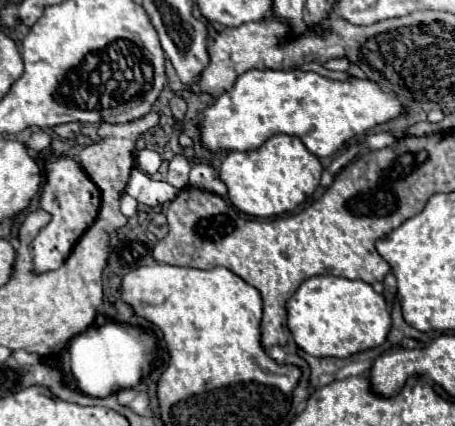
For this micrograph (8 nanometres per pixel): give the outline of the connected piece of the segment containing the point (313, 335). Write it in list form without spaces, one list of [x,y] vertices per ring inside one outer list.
[[[317,275],[301,283],[287,301],[287,327],[299,345],[315,357],[351,357],[355,353],[379,347],[391,331],[391,315],[385,297],[365,281],[345,277]]]

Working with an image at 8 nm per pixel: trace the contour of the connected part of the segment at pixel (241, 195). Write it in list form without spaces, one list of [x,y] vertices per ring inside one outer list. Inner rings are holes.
[[[273,135],[259,149],[231,151],[219,167],[219,177],[229,189],[231,203],[255,217],[275,217],[297,209],[319,187],[321,173],[319,159],[295,135]]]

